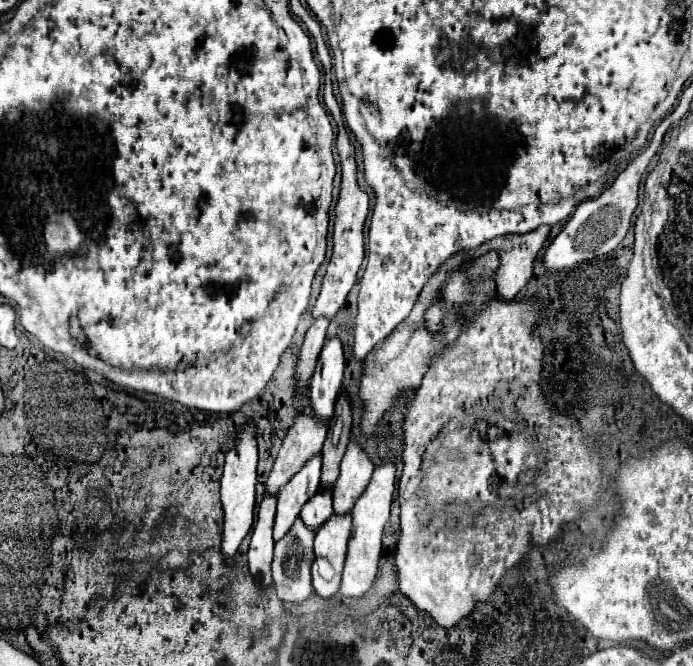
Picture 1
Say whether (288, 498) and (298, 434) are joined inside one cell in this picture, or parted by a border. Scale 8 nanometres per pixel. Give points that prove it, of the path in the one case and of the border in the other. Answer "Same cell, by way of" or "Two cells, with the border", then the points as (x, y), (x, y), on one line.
Two cells, with the border (276, 494), (278, 494), (279, 489), (289, 479), (293, 478), (297, 471), (301, 470), (302, 464), (305, 464), (306, 460), (321, 453)

